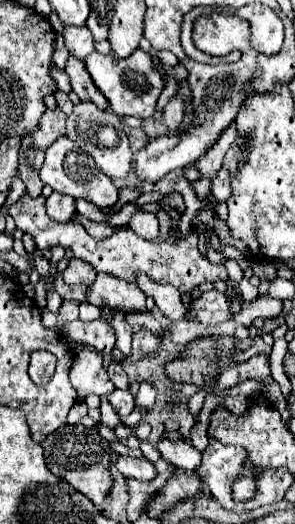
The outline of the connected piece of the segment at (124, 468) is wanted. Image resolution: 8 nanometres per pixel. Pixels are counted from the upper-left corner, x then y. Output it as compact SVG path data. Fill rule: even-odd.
M120 455L116 459L116 467L124 477L132 477L138 481L150 481L156 477L156 469L148 459L134 459L134 457L124 457Z

